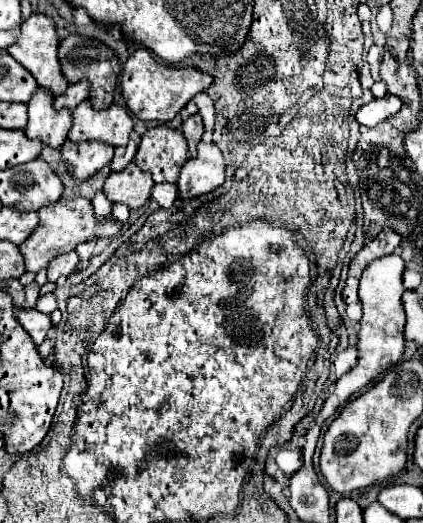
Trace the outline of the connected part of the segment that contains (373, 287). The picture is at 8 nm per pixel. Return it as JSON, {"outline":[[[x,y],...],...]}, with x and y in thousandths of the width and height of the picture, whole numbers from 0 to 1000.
{"outline":[[[927,484],[917,491],[884,495],[851,530],[851,549],[846,549],[846,568],[856,579],[856,610],[851,610],[851,633],[846,633],[846,698],[813,713],[794,728],[794,748],[790,759],[799,763],[799,774],[818,771],[837,751],[846,751],[856,740],[879,732],[894,717],[903,717],[913,706],[941,694],[941,686],[955,675],[955,587],[950,587],[950,522],[955,522],[955,499],[941,484]]]}

